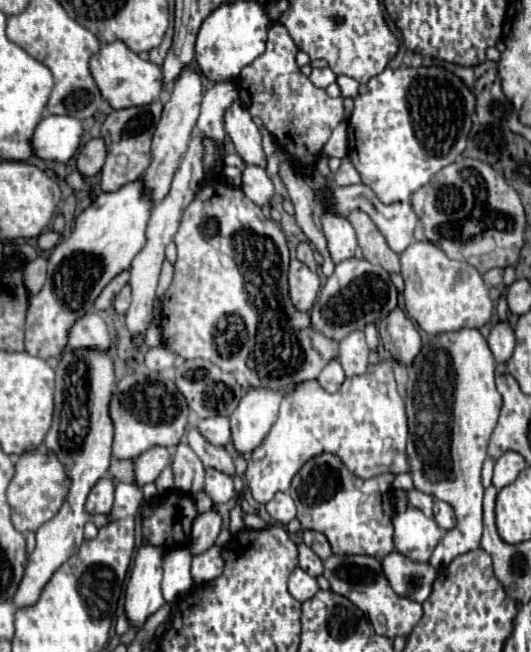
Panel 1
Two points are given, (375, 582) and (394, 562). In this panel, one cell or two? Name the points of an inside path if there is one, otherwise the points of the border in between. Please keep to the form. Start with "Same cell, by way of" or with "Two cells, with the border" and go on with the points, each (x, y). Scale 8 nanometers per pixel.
Two cells, with the border (382, 562), (386, 580), (389, 581), (394, 592), (398, 593), (398, 596), (408, 597), (411, 601), (422, 604)

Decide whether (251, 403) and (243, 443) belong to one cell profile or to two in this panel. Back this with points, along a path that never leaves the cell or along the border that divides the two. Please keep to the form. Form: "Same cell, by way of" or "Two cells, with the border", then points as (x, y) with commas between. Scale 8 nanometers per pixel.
Same cell, by way of (246, 422)

